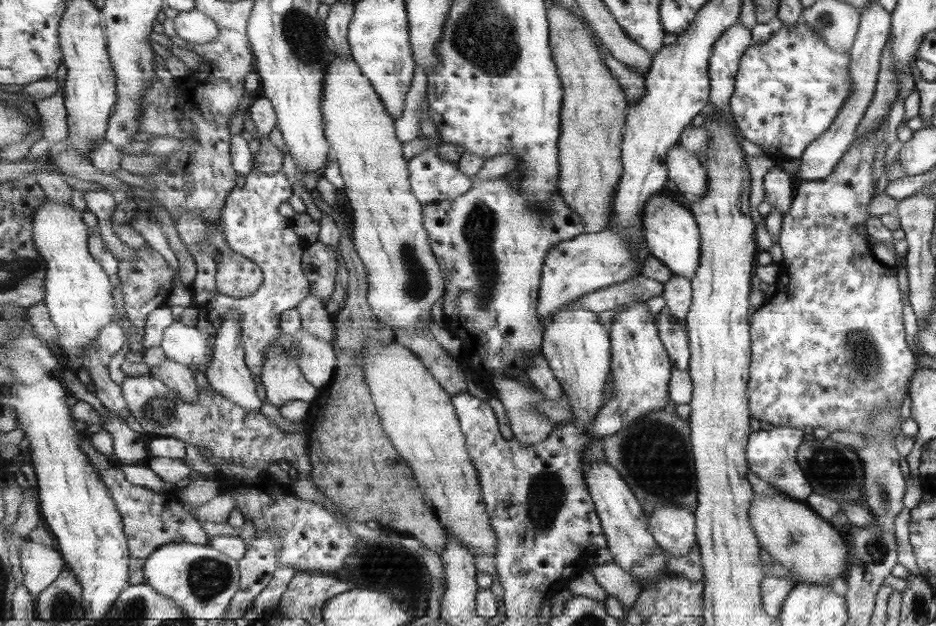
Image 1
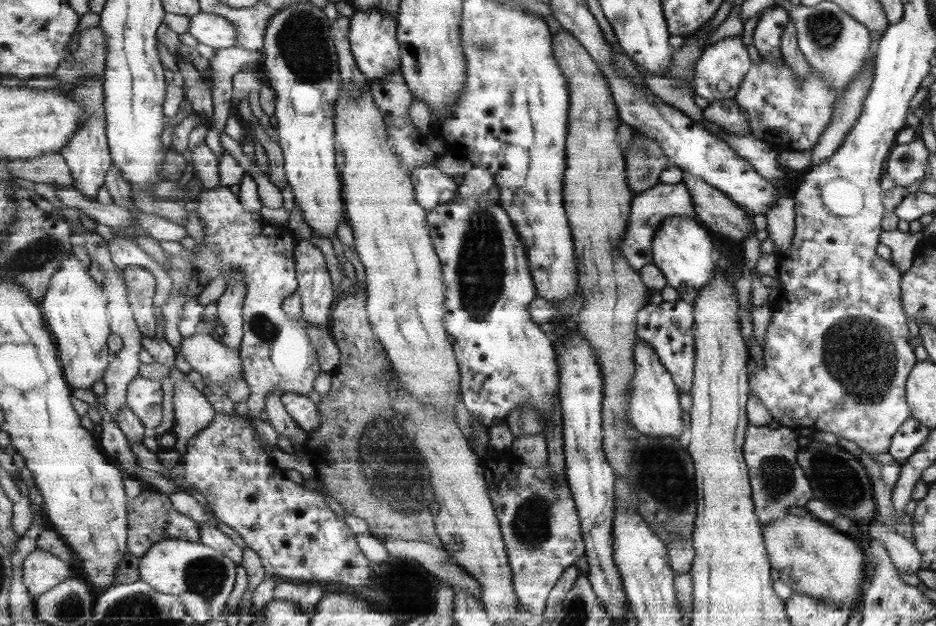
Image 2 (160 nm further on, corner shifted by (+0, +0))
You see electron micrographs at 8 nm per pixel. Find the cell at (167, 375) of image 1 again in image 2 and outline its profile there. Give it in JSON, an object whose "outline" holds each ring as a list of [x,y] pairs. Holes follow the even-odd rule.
{"outline":[[[189,382],[174,388],[174,425],[172,433],[178,438],[176,446],[184,455],[188,442],[206,430],[216,416],[211,402]]]}

